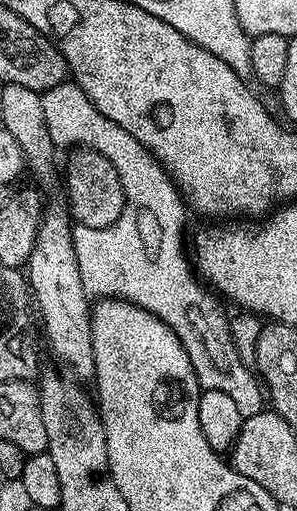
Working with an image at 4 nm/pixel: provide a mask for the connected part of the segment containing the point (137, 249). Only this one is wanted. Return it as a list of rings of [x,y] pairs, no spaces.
[[[68,80],[57,88],[42,91],[42,95],[47,97],[47,102],[41,100],[41,108],[45,112],[45,128],[49,128],[49,136],[55,141],[56,147],[86,148],[96,150],[98,154],[105,156],[105,160],[109,160],[113,168],[117,168],[117,176],[121,176],[121,188],[127,201],[121,216],[117,216],[113,224],[105,228],[85,228],[76,225],[72,229],[73,248],[77,252],[77,268],[81,268],[81,284],[85,284],[87,295],[95,300],[119,299],[131,302],[160,318],[184,346],[200,387],[203,390],[225,392],[225,396],[237,400],[237,412],[241,412],[243,419],[257,416],[257,412],[265,408],[264,387],[257,381],[252,367],[245,365],[238,355],[233,336],[230,334],[229,314],[219,307],[220,299],[210,289],[205,288],[204,283],[197,277],[188,255],[187,258],[183,255],[185,199],[175,183],[168,178],[166,170],[151,158],[145,162],[131,162],[131,150],[115,150],[115,130],[99,130],[101,112],[95,114],[96,107],[91,110],[94,104],[87,106],[90,102],[89,96],[85,96],[85,92],[81,92],[81,88],[76,86],[74,81]]]

